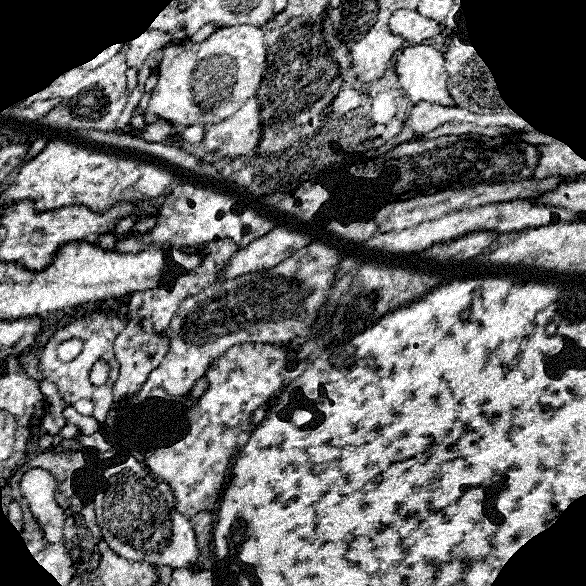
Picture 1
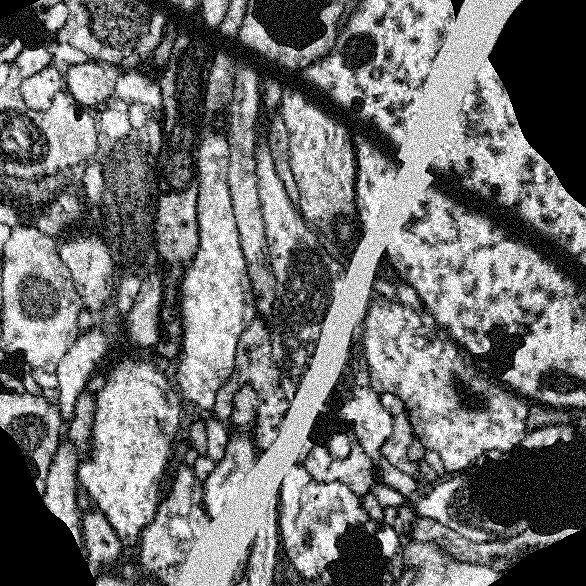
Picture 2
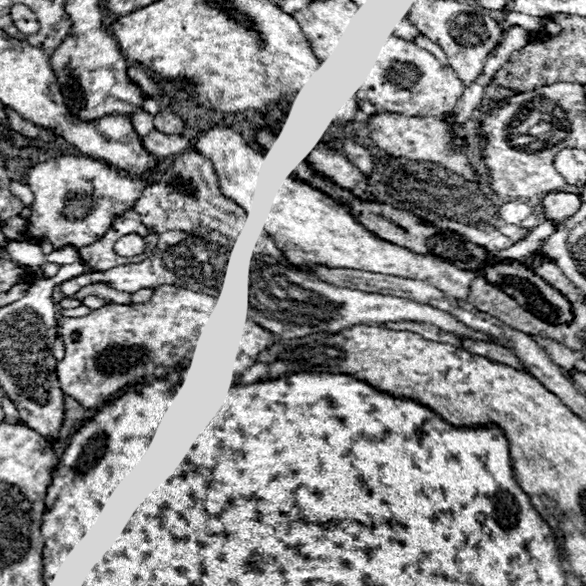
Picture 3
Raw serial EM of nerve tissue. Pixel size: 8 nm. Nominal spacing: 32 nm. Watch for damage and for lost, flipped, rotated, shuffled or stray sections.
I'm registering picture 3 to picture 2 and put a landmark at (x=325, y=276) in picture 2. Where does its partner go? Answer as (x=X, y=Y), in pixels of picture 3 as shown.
(x=291, y=320)

